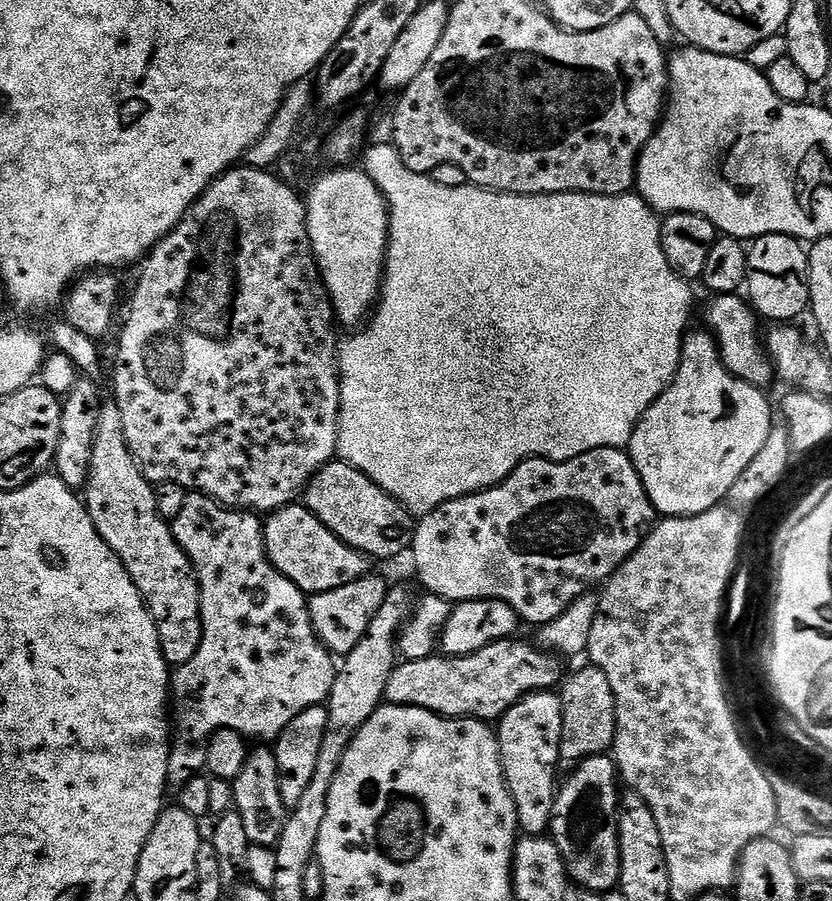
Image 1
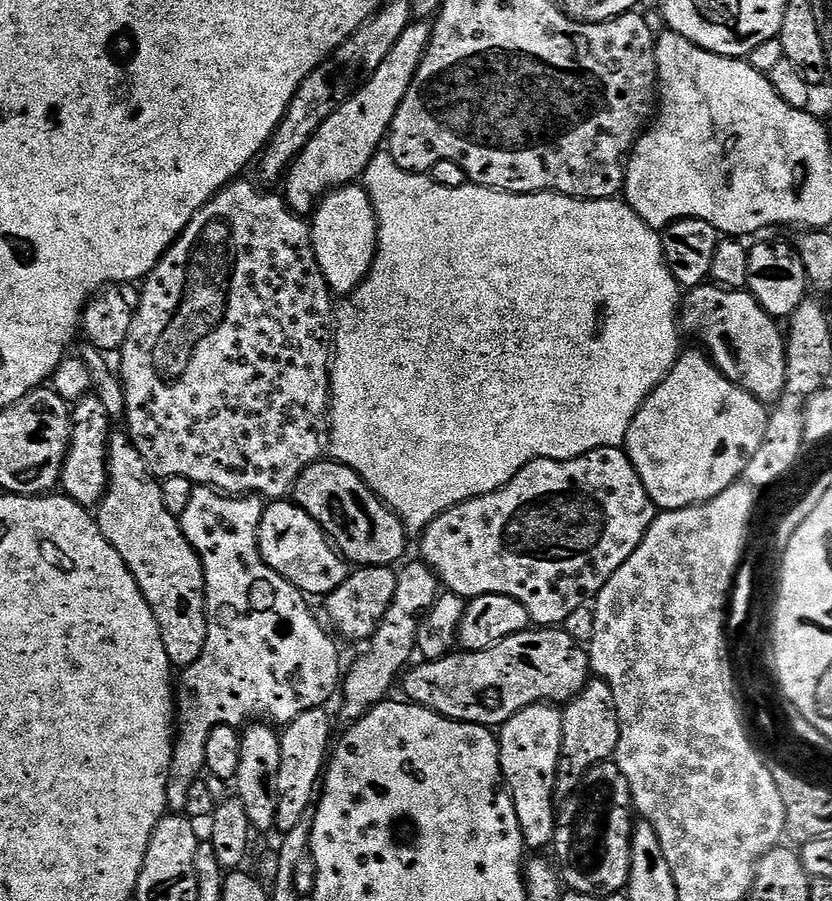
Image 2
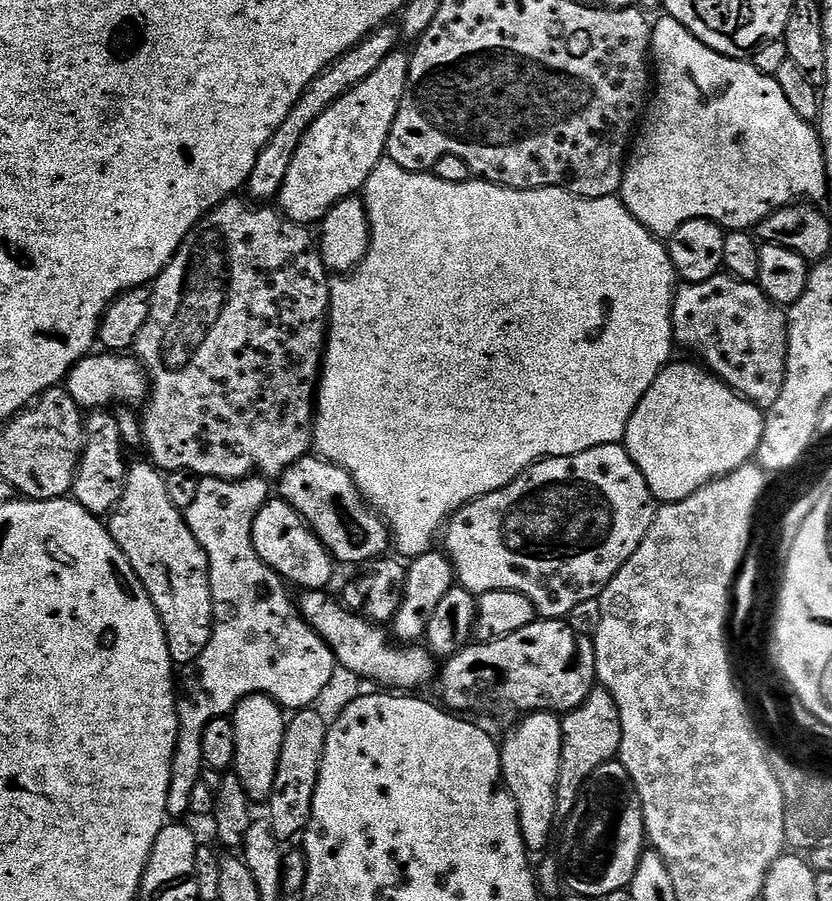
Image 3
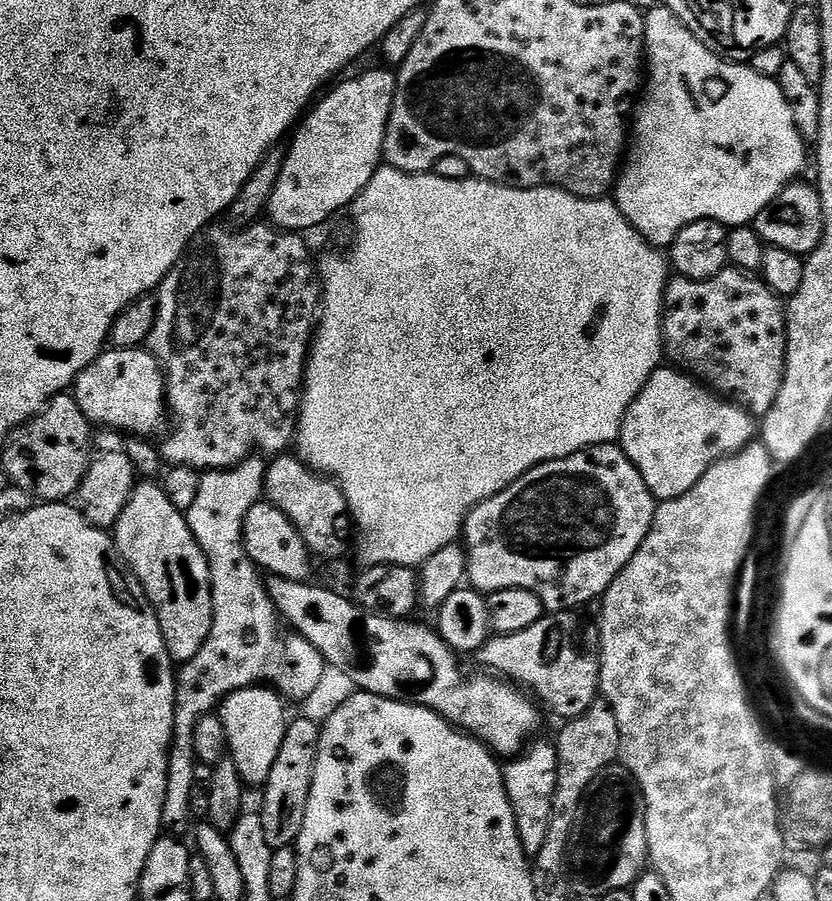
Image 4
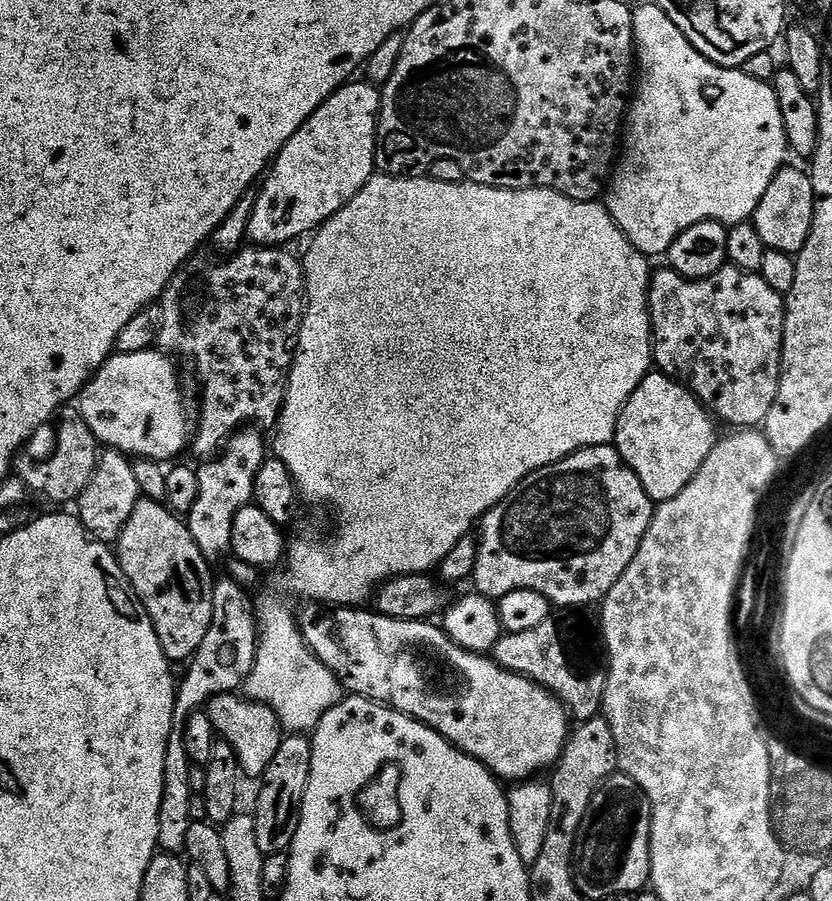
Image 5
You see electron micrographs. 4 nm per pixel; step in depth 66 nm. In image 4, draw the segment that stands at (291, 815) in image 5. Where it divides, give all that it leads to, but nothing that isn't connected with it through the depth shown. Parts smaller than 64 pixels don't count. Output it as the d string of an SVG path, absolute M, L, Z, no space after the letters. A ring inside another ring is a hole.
M293 719L288 725L278 762L274 762L274 770L270 770L268 783L263 785L264 805L258 809L258 815L262 830L266 830L266 842L274 850L293 847L302 830L316 765L316 751L320 745L320 730L321 725L312 720Z

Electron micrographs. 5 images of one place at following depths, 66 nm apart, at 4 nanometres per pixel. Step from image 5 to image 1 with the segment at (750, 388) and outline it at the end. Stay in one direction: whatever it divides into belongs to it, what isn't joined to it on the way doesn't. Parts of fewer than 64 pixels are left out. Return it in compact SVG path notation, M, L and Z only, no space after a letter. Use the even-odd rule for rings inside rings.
M743 295L711 297L708 304L707 331L716 338L716 347L720 349L720 360L727 366L729 372L739 380L750 382L758 389L767 389L768 383L773 383L774 369L768 359L765 345L762 343L762 328L756 325L757 313L751 303Z

